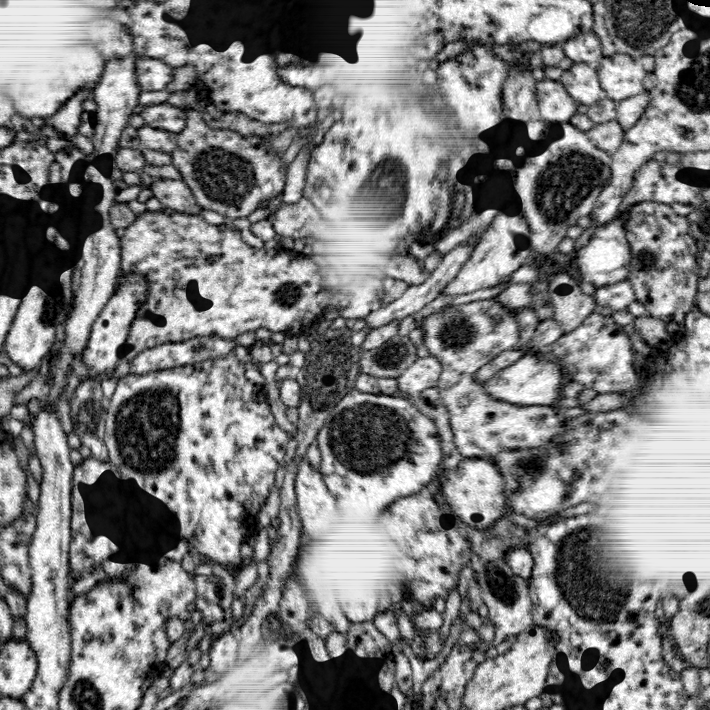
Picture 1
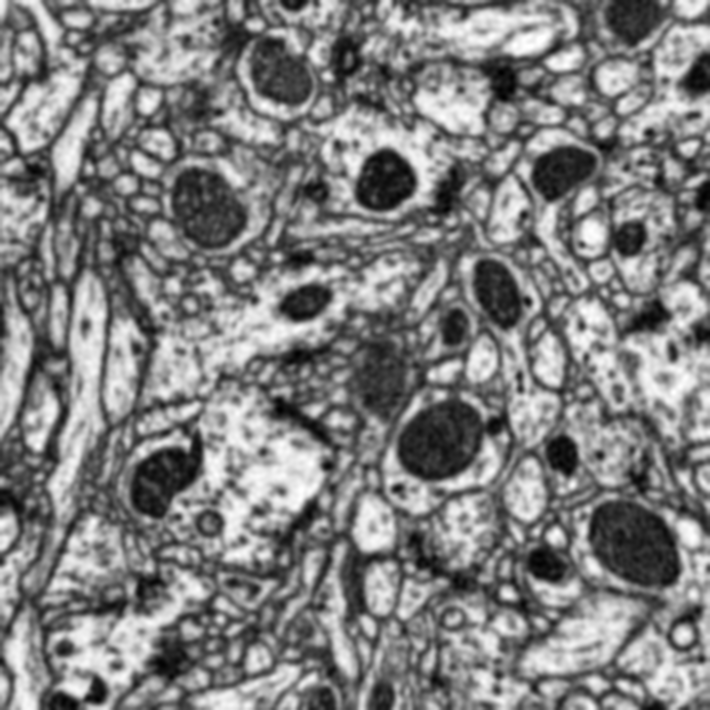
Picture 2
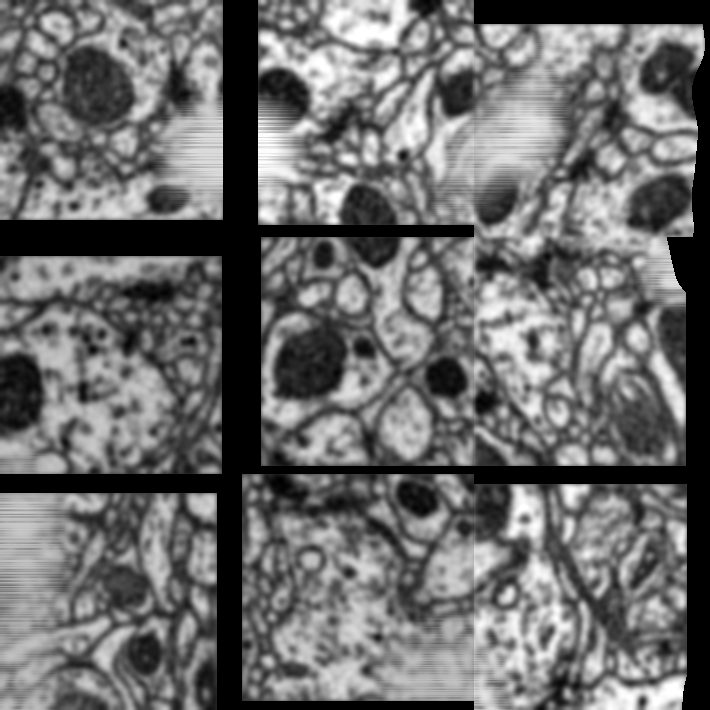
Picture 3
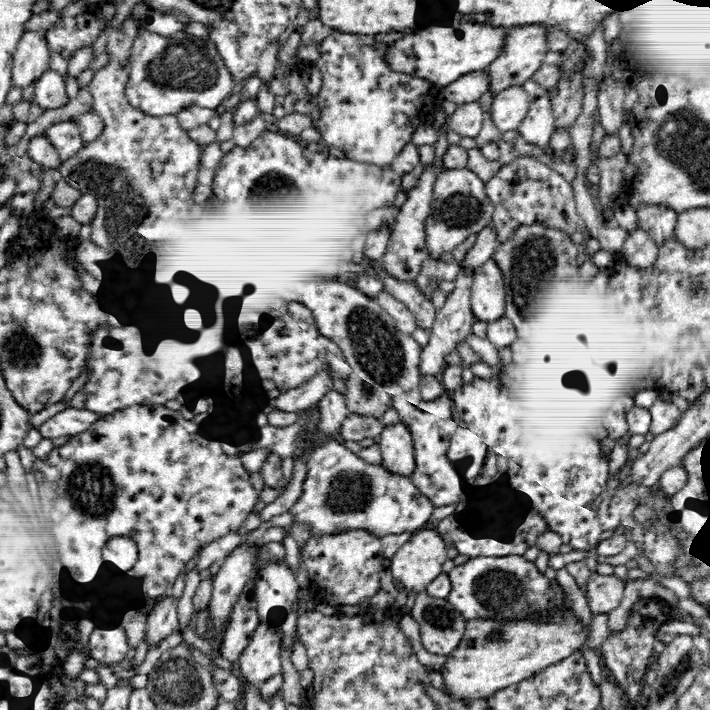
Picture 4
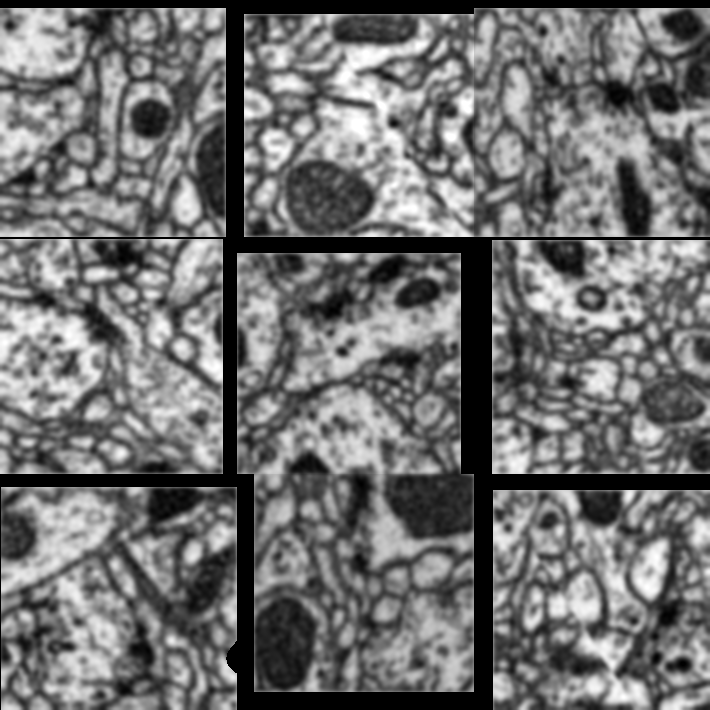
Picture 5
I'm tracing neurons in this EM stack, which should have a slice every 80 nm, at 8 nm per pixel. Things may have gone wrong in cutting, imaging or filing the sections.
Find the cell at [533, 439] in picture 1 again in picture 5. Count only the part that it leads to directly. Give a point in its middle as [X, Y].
[365, 169]

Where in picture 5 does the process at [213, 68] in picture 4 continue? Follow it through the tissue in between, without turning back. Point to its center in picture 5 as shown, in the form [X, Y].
[368, 30]

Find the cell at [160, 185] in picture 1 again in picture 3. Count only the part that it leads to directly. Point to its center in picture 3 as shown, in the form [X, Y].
[54, 118]

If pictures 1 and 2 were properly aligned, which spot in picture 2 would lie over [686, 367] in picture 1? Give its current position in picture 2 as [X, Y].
[654, 343]

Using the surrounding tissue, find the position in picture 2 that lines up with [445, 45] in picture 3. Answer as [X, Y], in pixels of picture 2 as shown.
[530, 127]

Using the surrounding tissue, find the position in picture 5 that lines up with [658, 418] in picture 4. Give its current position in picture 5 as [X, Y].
[150, 289]

